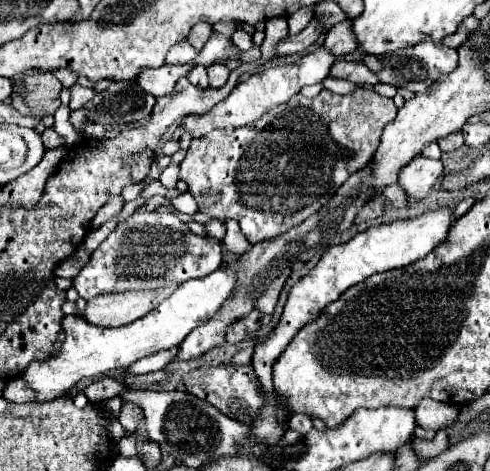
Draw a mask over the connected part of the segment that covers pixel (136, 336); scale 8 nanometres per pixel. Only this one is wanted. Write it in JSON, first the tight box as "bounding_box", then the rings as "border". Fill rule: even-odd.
{"bounding_box":[22,263,236,403],"border":[[[224,263],[220,269],[216,269],[214,273],[202,279],[190,279],[182,283],[166,301],[162,301],[146,317],[140,317],[138,321],[122,327],[98,327],[88,323],[80,315],[66,315],[62,325],[66,331],[66,341],[60,353],[56,357],[52,355],[42,363],[38,361],[30,365],[22,375],[22,379],[30,383],[30,387],[38,395],[38,401],[44,403],[70,391],[70,387],[84,377],[94,379],[94,377],[100,377],[102,373],[126,369],[142,357],[148,357],[172,347],[180,347],[186,335],[198,325],[202,325],[204,321],[208,321],[218,311],[218,307],[226,301],[234,285],[234,267],[236,263]]]}

